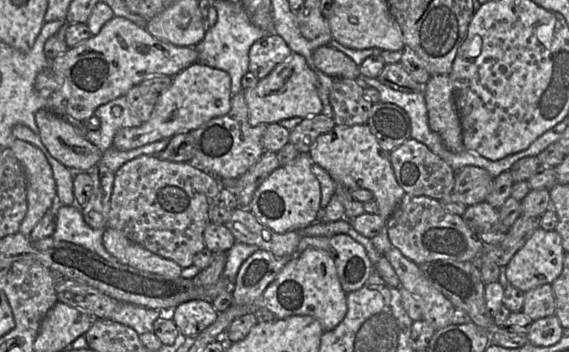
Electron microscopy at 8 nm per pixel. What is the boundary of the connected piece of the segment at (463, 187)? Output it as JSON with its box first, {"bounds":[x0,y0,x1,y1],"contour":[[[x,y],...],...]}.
{"bounds":[453,166,493,207],"contour":[[[466,166],[455,173],[453,194],[469,207],[485,202],[493,177],[483,168]]]}

